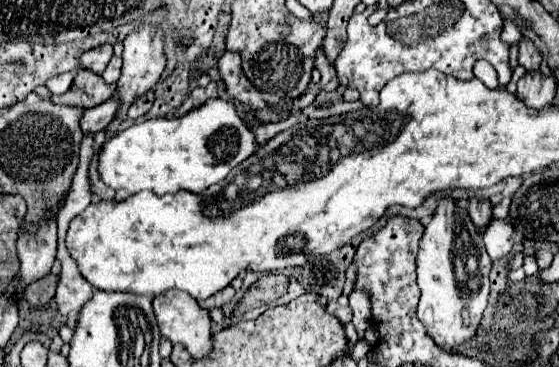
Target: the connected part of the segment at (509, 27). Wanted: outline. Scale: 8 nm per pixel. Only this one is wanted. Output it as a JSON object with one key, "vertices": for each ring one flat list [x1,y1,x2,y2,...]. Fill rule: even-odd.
{"vertices":[[504,19,502,41,504,41,504,43,508,43,508,45,518,45,518,43,522,41,522,33,520,33,520,29,518,29,512,21,508,21,508,19]]}

